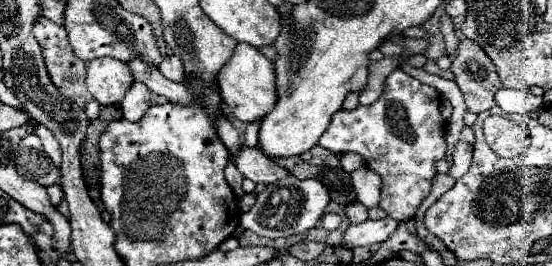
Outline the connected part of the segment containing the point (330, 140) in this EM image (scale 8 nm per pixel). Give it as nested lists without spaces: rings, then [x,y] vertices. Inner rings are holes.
[[[396,68],[386,78],[378,102],[354,110],[338,110],[318,144],[334,154],[360,154],[370,168],[382,176],[384,188],[380,190],[380,208],[398,222],[408,220],[430,192],[430,180],[436,174],[434,160],[444,158],[446,152],[446,128],[440,116],[440,102],[436,88]]]

